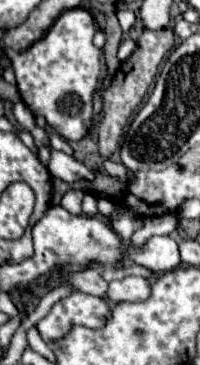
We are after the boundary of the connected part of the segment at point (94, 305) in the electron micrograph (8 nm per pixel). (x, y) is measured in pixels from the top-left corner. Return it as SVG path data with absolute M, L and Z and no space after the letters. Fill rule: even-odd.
M75 290L67 298L53 304L49 314L37 322L37 330L39 336L47 344L51 344L63 340L73 326L103 328L109 318L111 318L111 308L107 300Z

